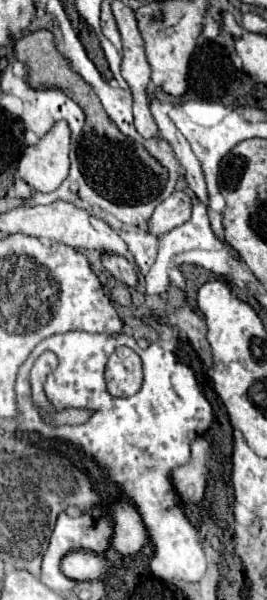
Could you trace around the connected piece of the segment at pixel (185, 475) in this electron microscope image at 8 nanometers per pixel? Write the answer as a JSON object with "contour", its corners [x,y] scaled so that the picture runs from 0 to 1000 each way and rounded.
{"contour":[[[742,727],[719,740],[712,770],[644,783],[644,807],[689,837],[742,837],[764,827],[772,810],[772,753],[787,740]]]}

